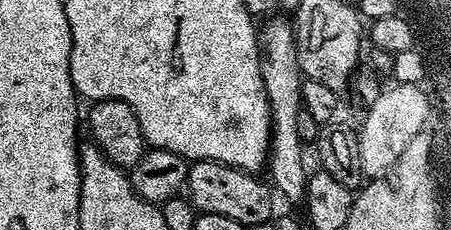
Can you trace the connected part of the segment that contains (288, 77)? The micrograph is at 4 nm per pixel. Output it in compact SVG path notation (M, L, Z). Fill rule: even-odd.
M274 18L260 30L259 42L261 44L261 72L263 85L267 89L269 98L269 114L273 116L271 128L271 150L267 160L268 178L278 192L281 191L289 199L305 198L307 184L307 170L305 159L301 156L301 115L303 119L303 100L301 98L301 85L303 76L299 57L297 56L297 36L292 22L285 19Z

